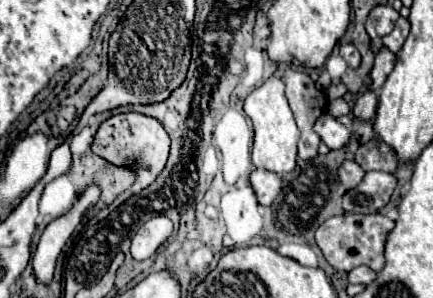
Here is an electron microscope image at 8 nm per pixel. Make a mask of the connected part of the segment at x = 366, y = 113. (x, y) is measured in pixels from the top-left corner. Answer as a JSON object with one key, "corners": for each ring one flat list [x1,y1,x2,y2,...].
{"corners":[[367,90,367,92,363,92,363,96,357,98,357,102,353,106,353,116,361,118,361,120,369,120,373,116,375,108,377,108,377,94]]}

